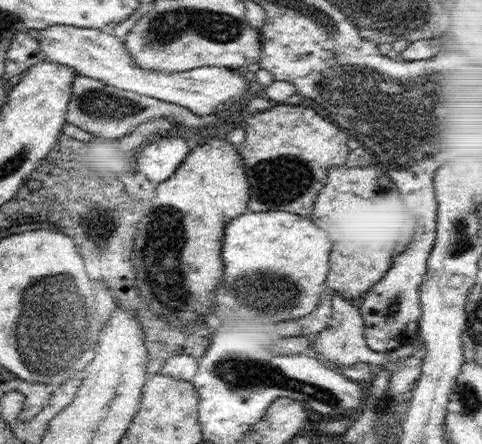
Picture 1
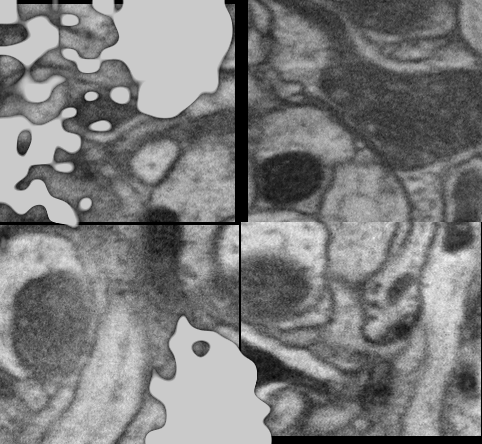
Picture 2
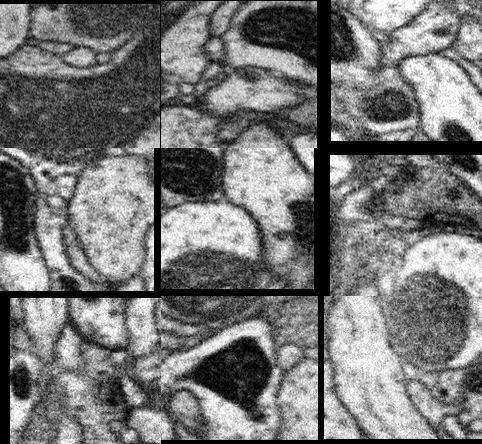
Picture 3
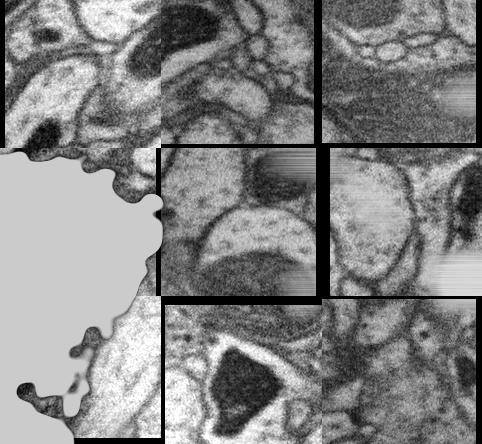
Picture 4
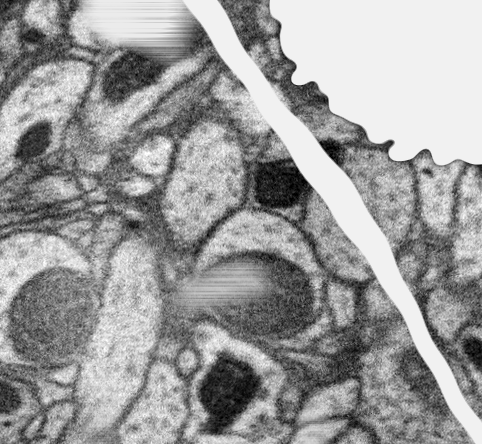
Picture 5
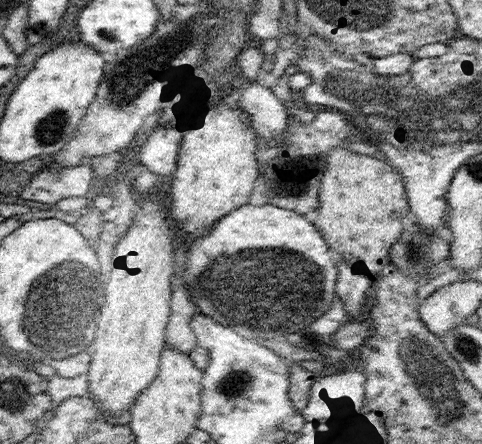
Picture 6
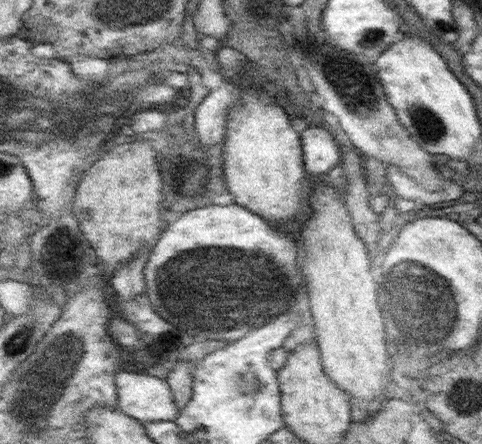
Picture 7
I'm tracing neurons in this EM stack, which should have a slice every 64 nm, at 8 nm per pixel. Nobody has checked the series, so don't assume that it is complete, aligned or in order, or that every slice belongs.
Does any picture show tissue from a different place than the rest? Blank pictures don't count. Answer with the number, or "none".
none

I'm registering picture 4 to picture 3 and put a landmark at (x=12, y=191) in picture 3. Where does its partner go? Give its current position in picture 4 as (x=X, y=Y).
(x=470, y=196)

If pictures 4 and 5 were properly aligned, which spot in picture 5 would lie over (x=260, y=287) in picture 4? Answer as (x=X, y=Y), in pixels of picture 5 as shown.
(x=261, y=291)

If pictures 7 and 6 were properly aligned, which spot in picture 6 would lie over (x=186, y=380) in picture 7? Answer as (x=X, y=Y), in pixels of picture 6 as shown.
(x=295, y=380)

